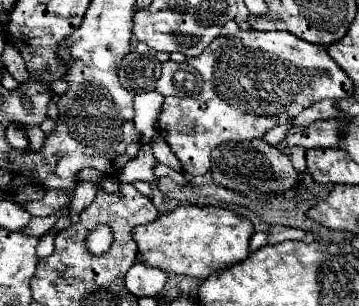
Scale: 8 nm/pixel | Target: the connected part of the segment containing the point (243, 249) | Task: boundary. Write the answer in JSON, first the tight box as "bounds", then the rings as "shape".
{"bounds":[132,206,254,280],"shape":[[[178,206],[160,214],[154,222],[136,226],[132,238],[138,244],[138,260],[164,270],[166,274],[184,274],[204,280],[214,270],[228,268],[250,254],[254,224],[226,208],[216,206]]]}

